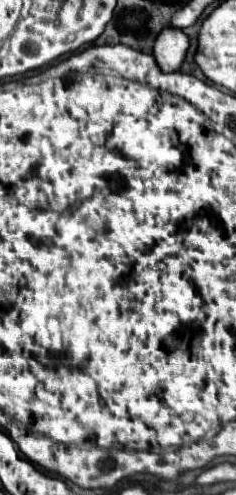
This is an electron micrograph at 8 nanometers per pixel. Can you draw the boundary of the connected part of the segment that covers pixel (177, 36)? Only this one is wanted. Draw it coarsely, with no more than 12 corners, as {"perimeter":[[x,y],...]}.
{"perimeter":[[164,29],[152,55],[164,73],[180,69],[190,41],[180,29]]}

